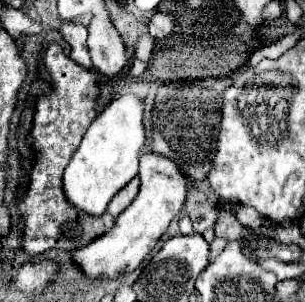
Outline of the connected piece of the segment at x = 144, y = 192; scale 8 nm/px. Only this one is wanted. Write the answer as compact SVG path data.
M143 153L139 157L139 179L141 187L133 203L115 219L115 225L99 237L97 241L91 241L91 245L85 245L75 251L73 259L89 277L117 277L119 273L129 273L139 267L139 263L149 255L149 251L155 247L159 237L167 231L171 219L183 209L189 179L177 163L165 155L159 153Z

